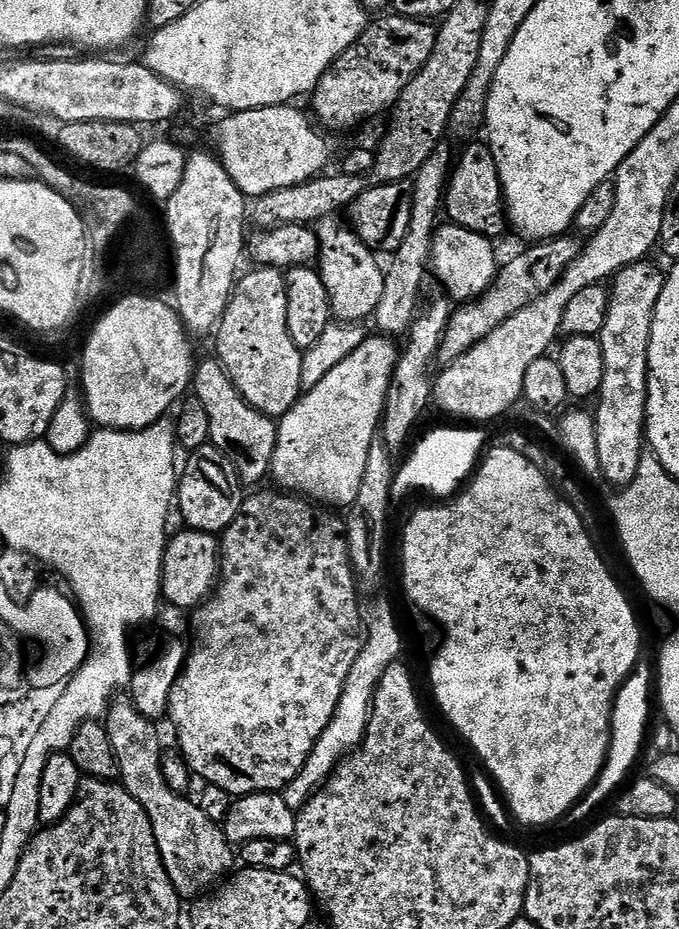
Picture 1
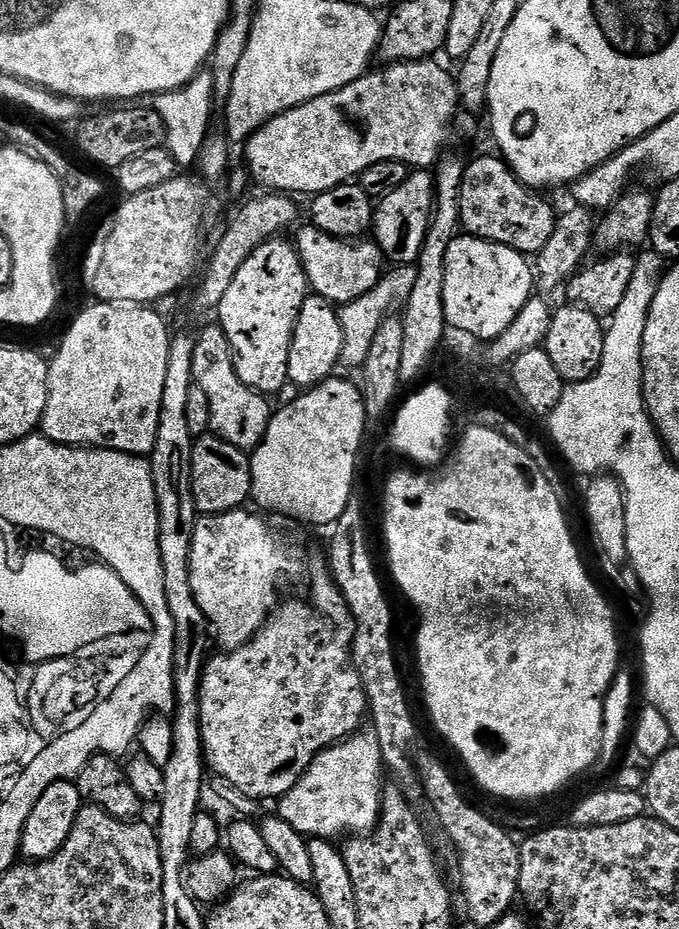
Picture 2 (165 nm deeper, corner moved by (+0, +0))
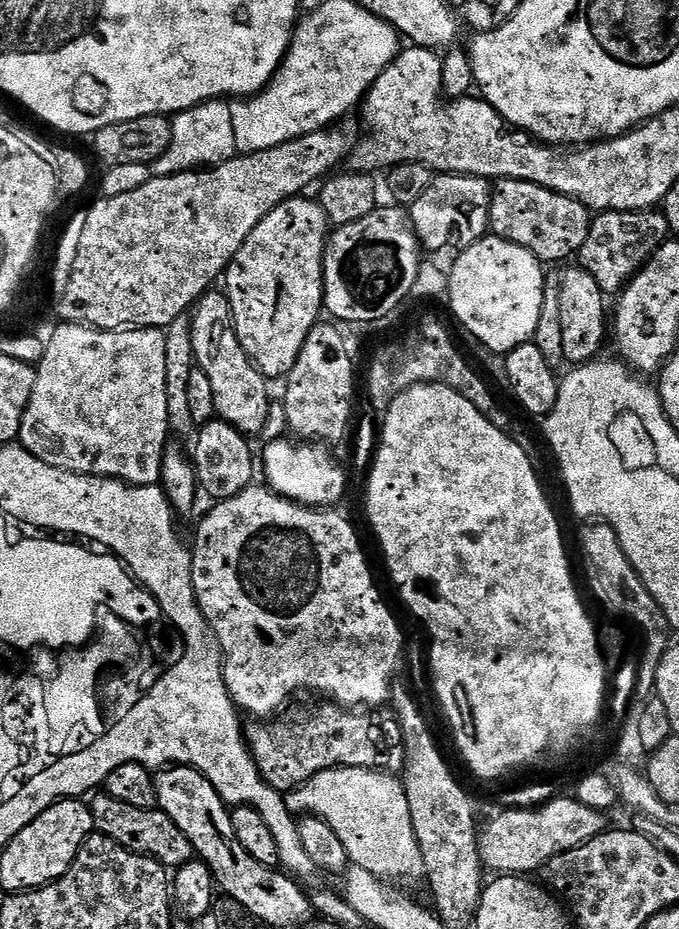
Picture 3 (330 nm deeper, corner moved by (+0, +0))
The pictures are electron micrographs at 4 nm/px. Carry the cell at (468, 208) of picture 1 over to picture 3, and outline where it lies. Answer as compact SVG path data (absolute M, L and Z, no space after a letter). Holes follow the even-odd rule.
M498 180L492 197L491 235L514 242L530 250L545 265L555 260L568 260L582 250L592 229L593 213L566 194L558 194L546 186L521 180Z

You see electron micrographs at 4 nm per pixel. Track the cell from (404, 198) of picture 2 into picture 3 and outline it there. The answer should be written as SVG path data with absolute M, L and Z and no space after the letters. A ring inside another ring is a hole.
M440 174L432 185L410 206L417 238L425 249L440 252L443 248L463 250L490 232L494 188L483 176Z

